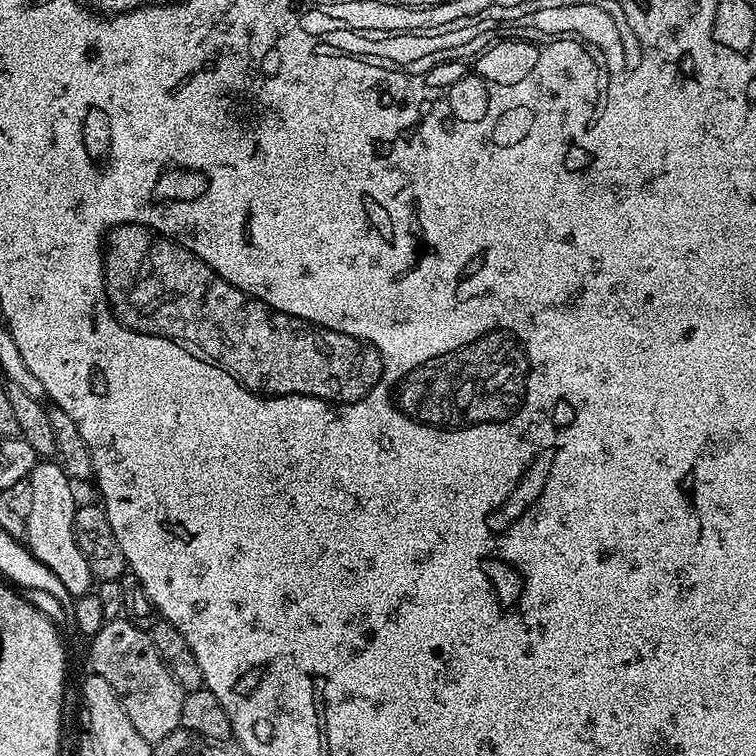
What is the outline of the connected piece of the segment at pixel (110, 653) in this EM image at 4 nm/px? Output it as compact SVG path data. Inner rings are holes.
M127 618L105 620L102 630L91 637L89 644L91 671L110 682L118 702L122 702L122 710L126 710L142 738L155 742L180 727L184 691L177 688L162 658L158 658L158 650L154 650L154 642L145 629L134 626Z

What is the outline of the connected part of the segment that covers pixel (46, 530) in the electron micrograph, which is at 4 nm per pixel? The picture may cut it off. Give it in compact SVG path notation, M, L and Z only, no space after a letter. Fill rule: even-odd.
M37 462L27 479L30 482L30 518L26 522L27 549L66 586L73 597L89 595L94 588L94 577L74 538L74 514L78 499L72 493L73 480L58 462Z

